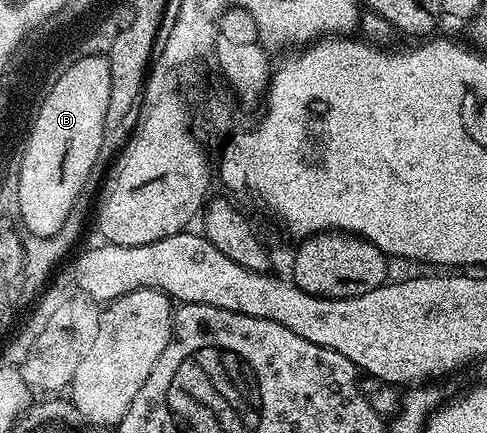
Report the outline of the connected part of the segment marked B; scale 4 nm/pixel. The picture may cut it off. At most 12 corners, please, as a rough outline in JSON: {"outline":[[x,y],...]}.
{"outline":[[108,56],[81,58],[38,109],[19,171],[21,224],[63,227],[97,163]]}

